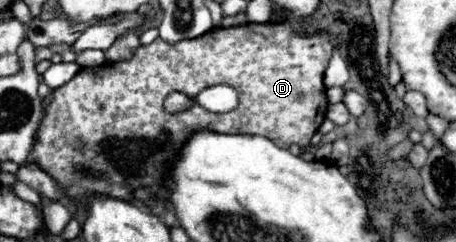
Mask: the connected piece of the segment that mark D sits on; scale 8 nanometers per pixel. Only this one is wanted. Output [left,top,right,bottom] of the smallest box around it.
[27,23,333,201]

